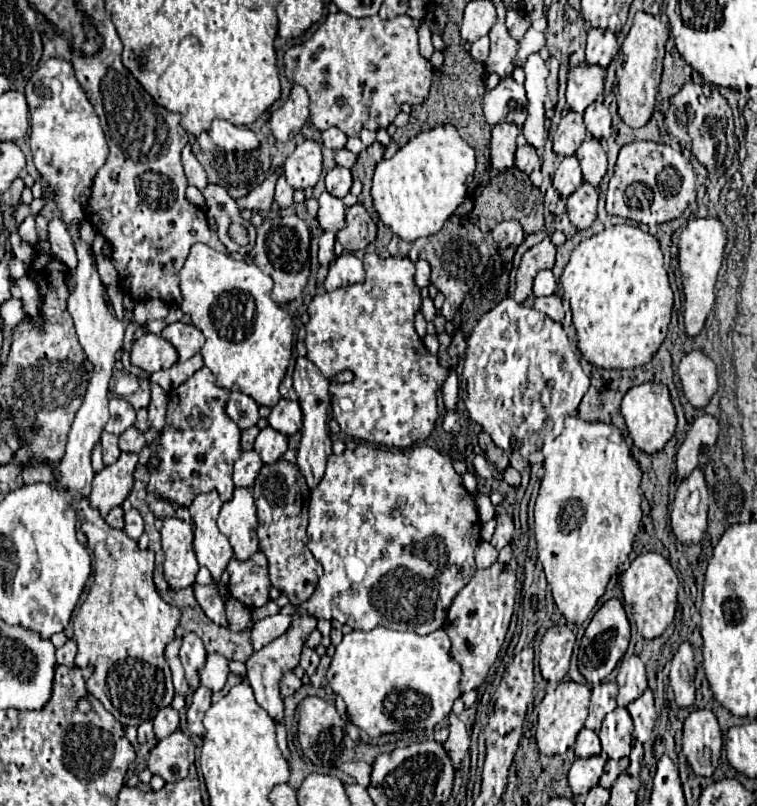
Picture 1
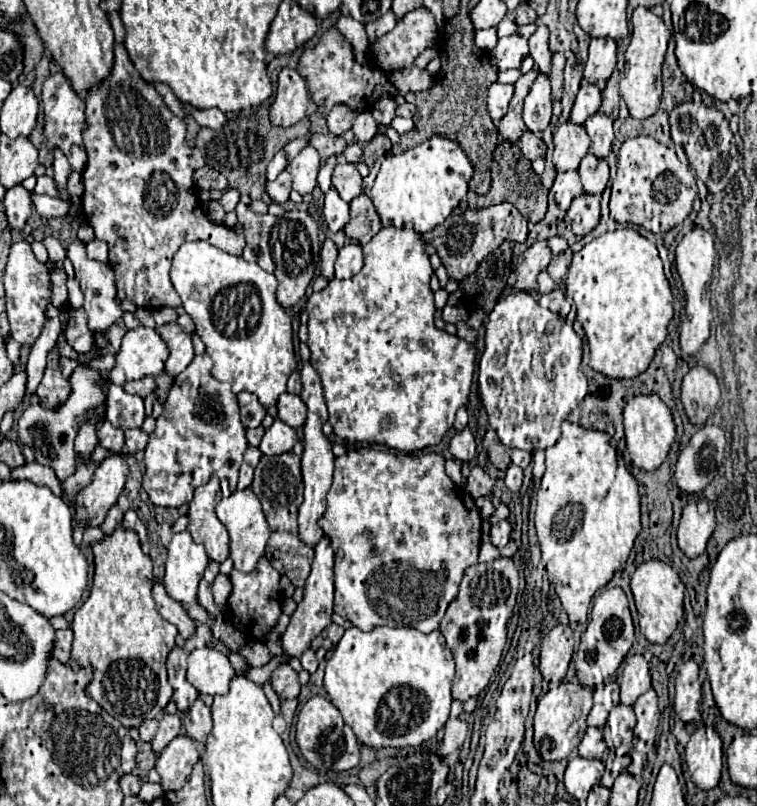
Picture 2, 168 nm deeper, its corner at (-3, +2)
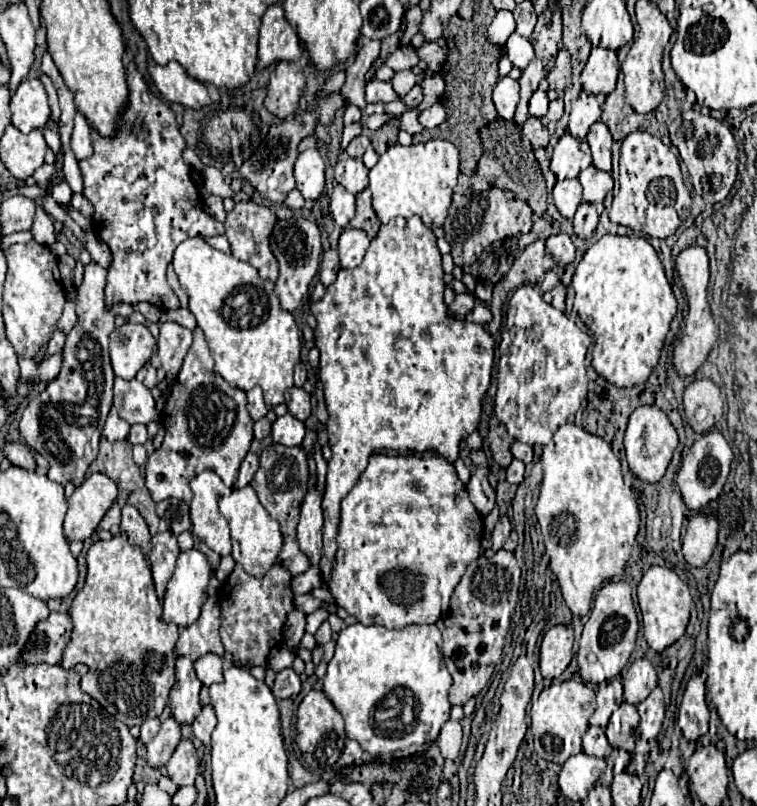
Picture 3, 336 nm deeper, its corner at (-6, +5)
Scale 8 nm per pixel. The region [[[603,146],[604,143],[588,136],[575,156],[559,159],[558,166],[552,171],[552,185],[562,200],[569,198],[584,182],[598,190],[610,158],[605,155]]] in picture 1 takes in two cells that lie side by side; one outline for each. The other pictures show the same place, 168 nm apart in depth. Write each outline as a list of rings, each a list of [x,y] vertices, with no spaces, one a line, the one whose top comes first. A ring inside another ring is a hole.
[[[588,136],[574,156],[579,160],[583,182],[592,185],[595,190],[598,190],[599,184],[605,176],[607,161],[610,158],[610,155],[605,155],[603,146],[605,146],[604,143]]]
[[[574,156],[559,159],[552,176],[552,185],[562,200],[569,198],[584,183],[579,160]]]

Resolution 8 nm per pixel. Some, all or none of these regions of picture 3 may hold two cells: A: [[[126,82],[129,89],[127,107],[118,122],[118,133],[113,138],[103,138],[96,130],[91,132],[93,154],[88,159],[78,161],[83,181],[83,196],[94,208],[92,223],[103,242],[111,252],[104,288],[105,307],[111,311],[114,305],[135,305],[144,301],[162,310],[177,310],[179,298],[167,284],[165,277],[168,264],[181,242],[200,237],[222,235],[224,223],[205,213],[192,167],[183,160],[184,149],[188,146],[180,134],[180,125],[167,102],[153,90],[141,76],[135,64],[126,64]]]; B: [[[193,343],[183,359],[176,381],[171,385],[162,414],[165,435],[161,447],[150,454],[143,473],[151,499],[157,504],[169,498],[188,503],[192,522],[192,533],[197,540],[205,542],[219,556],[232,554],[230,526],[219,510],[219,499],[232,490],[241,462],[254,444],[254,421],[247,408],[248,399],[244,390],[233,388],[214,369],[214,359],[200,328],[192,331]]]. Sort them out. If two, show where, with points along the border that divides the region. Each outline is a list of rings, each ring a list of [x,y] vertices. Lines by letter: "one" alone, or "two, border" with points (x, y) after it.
A: one
B: two, border (227, 490), (211, 469), (203, 469), (188, 482), (192, 493), (190, 503)

